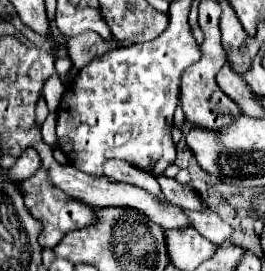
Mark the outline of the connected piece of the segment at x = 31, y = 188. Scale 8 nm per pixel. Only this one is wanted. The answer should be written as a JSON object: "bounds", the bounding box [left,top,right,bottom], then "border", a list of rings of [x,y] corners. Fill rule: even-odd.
{"bounds":[18,169,94,249],"border":[[[38,169],[30,179],[22,181],[18,185],[18,189],[22,191],[26,209],[30,209],[30,213],[42,223],[42,237],[38,237],[38,243],[42,243],[42,247],[52,249],[62,239],[62,235],[66,235],[68,231],[74,231],[74,229],[80,229],[80,227],[86,227],[86,225],[94,223],[94,207],[84,205],[76,199],[70,199],[62,191],[54,189],[46,179],[44,169]]]}

